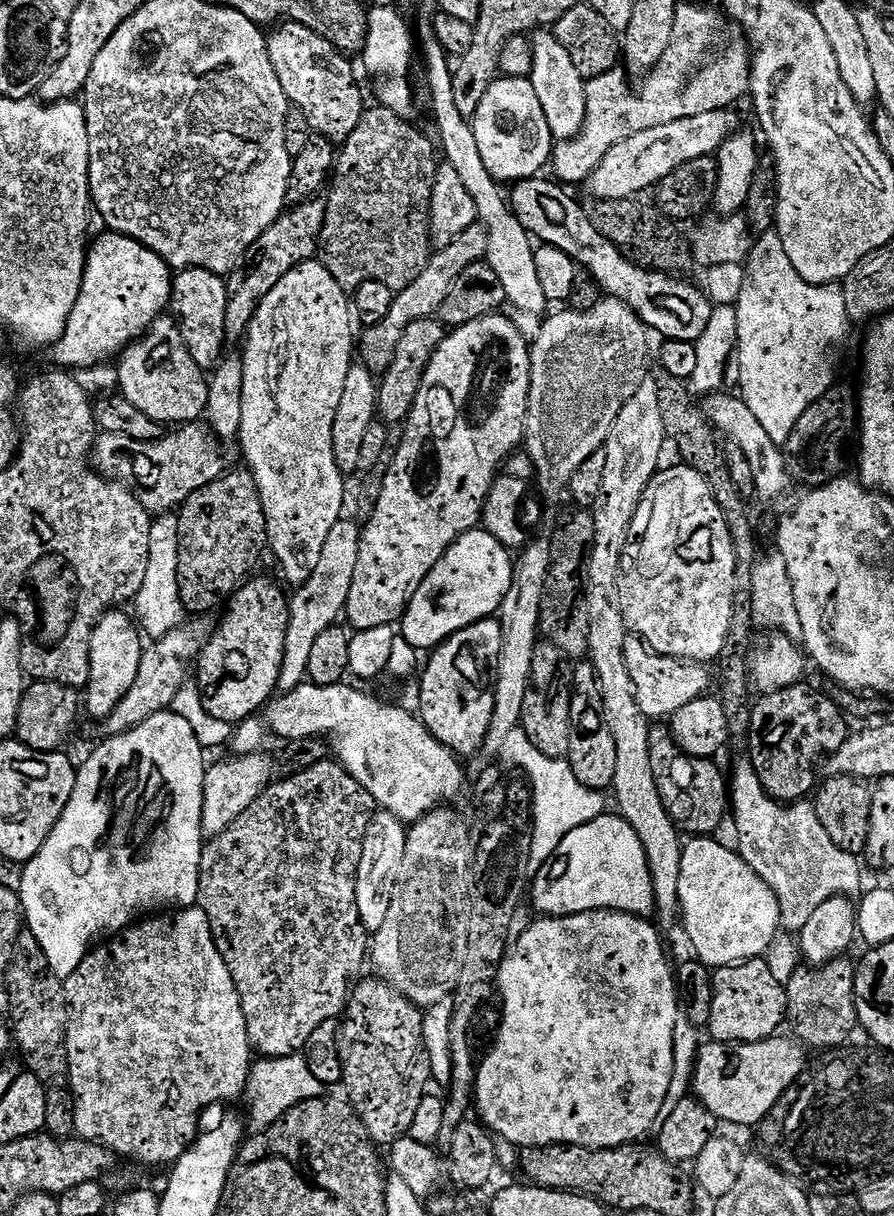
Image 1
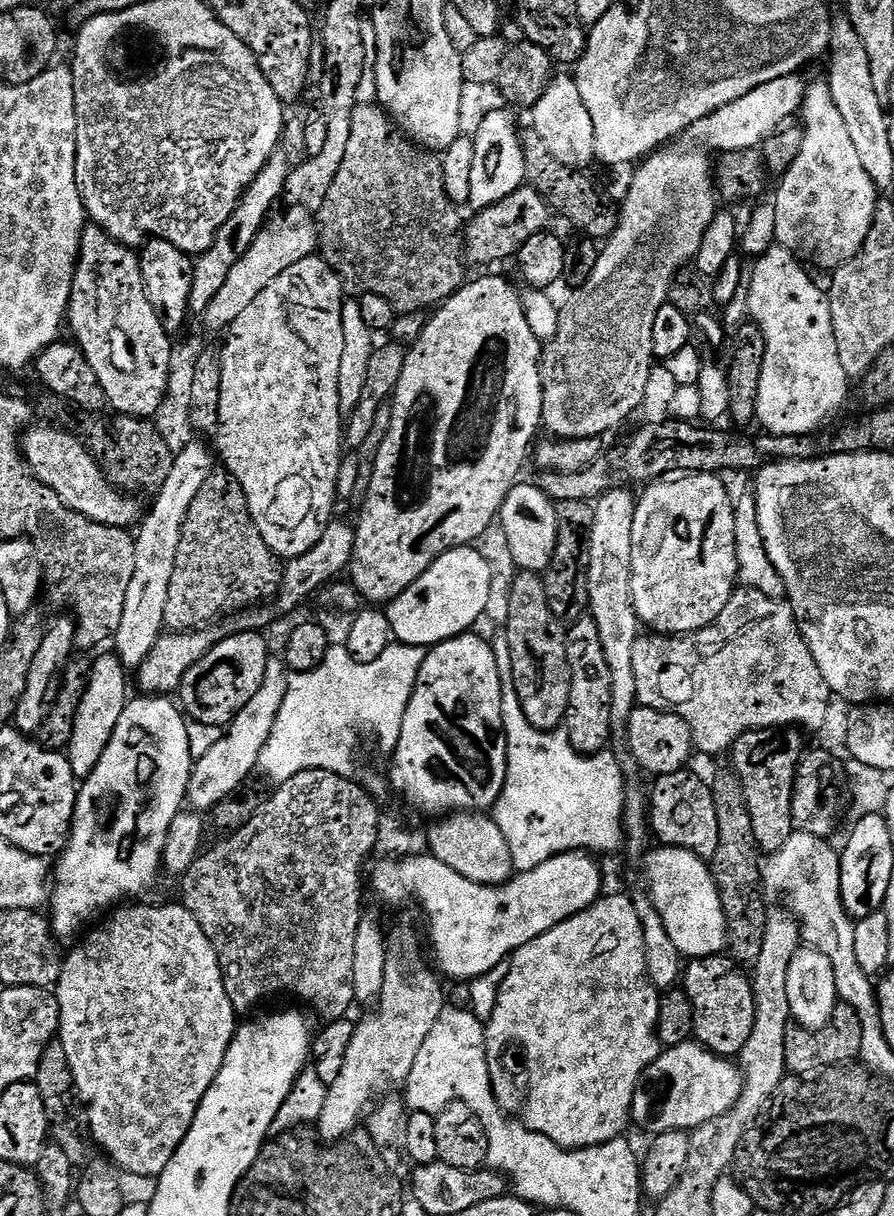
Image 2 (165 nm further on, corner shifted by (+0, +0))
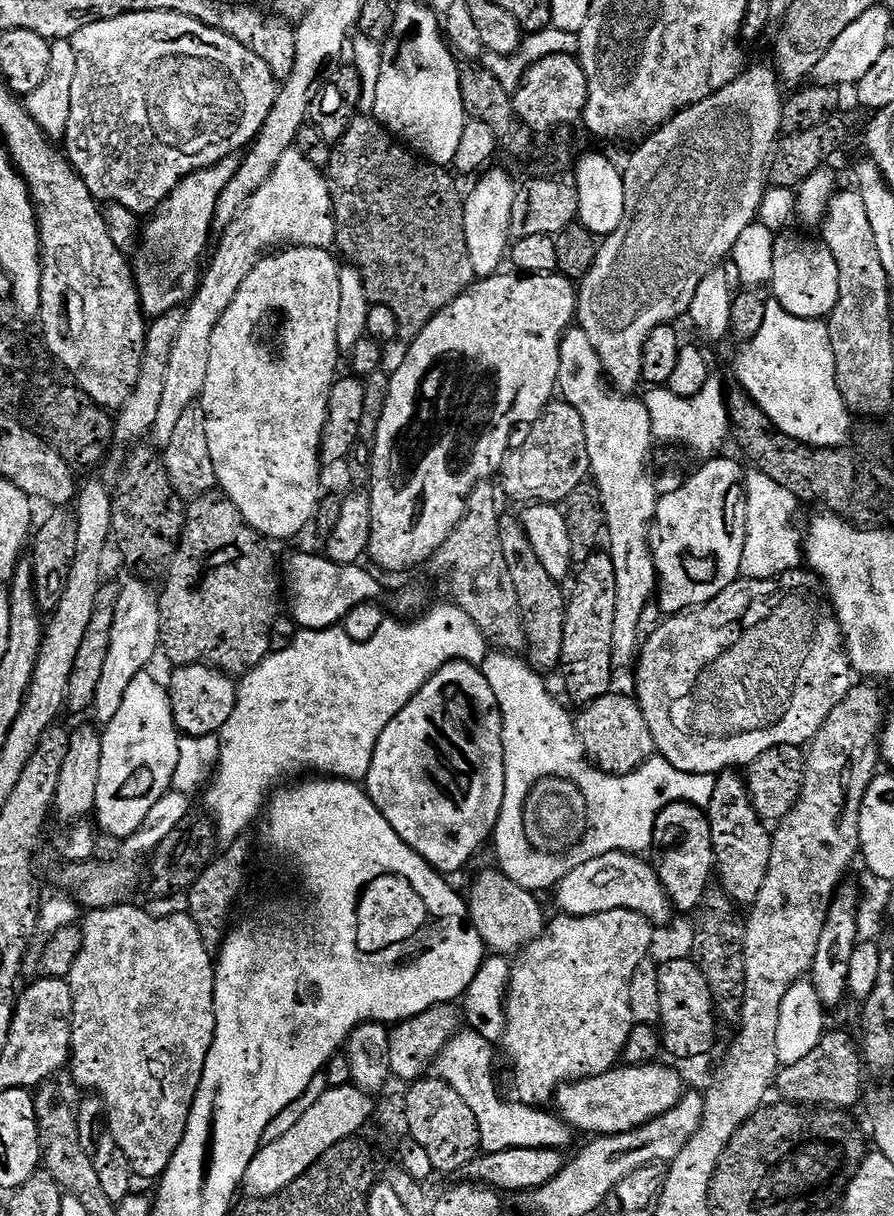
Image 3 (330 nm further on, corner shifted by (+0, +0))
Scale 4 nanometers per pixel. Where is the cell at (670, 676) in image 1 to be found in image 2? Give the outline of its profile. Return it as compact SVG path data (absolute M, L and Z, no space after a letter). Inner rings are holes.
M747 586L733 592L730 602L726 602L726 610L722 610L722 614L718 614L715 624L710 628L703 628L691 634L678 636L667 634L640 635L634 642L634 686L636 687L636 699L643 707L653 708L659 712L673 712L684 719L690 726L692 742L697 749L713 748L716 752L724 753L731 749L742 734L752 732L756 728L788 730L795 726L800 730L805 730L804 728L817 730L826 719L826 710L830 701L826 678L822 678L822 670L818 670L818 662L814 662L814 654L810 654L810 646L802 634L791 604L788 603L787 599L766 598L766 594Z

